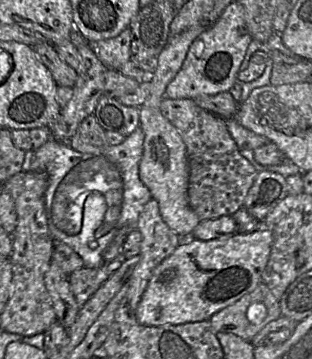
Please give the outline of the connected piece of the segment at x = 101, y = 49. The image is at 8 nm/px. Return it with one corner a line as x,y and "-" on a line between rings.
126,29
115,38
101,40
93,44
97,57
105,67
118,71
131,61
131,41
132,33

